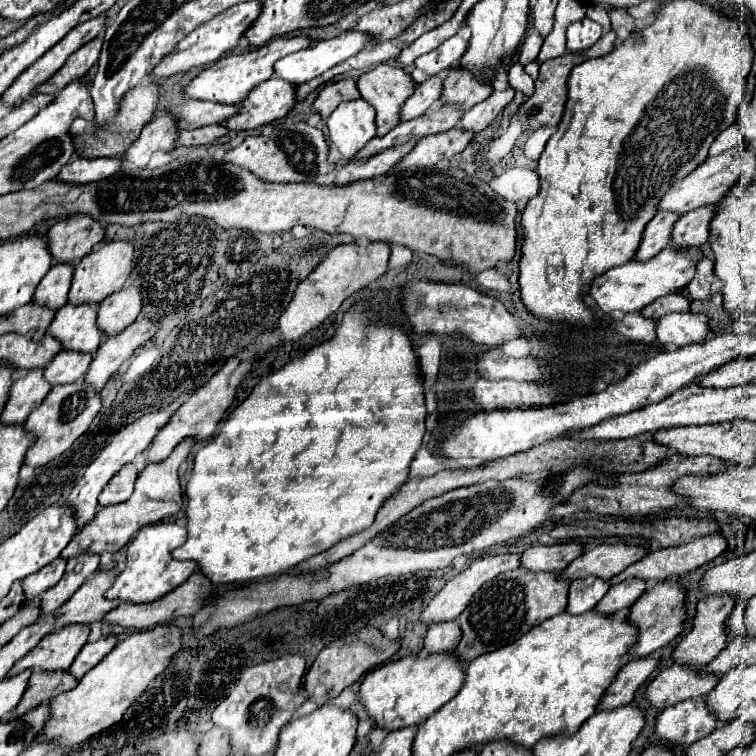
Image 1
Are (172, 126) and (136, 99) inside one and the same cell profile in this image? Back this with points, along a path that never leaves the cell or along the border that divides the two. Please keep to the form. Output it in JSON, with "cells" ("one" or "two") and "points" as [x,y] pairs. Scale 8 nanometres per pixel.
{"cells":"two","points":[[123,156],[131,147],[131,144],[134,144],[135,140],[139,139],[143,128],[159,113]]}

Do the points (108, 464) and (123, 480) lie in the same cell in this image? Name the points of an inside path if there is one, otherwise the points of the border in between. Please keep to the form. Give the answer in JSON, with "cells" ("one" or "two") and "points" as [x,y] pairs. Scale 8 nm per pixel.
{"cells":"two","points":[[100,507],[98,499],[103,488],[125,464],[133,463]]}

